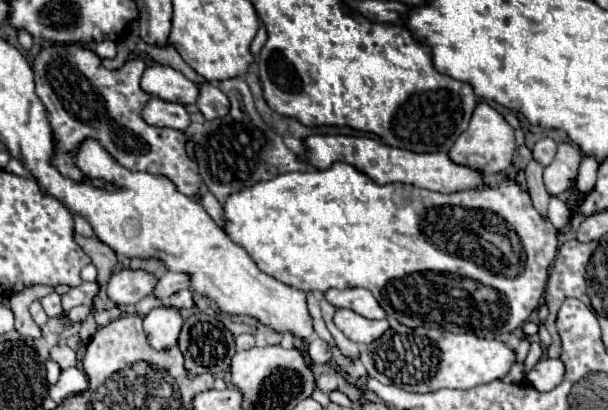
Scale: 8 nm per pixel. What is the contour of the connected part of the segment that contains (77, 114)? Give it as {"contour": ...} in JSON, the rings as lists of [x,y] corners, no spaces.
{"contour":[[[51,44],[41,48],[33,62],[33,74],[35,92],[47,110],[53,130],[55,148],[51,164],[65,178],[75,182],[103,190],[119,190],[119,186],[103,178],[87,178],[87,174],[83,174],[75,162],[79,146],[85,140],[97,140],[119,166],[131,172],[165,176],[181,194],[193,196],[199,192],[201,176],[197,172],[197,164],[185,154],[185,134],[143,122],[143,106],[151,100],[151,94],[139,86],[143,70],[145,62],[141,58],[127,60],[119,70],[107,70],[101,64],[101,58],[83,44],[69,44],[69,48],[65,44]]]}

